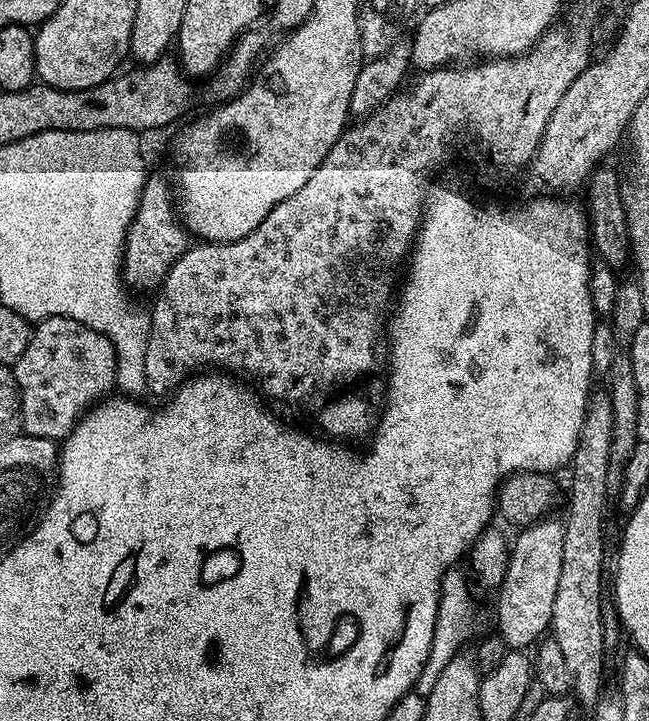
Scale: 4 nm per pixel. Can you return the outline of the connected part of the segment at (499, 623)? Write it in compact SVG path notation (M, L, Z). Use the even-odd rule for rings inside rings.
M543 518L528 527L521 527L510 544L508 565L504 571L504 580L498 586L496 596L495 631L512 650L528 650L549 631L554 614L554 594L558 594L558 578L562 574L562 542L564 525L558 519Z

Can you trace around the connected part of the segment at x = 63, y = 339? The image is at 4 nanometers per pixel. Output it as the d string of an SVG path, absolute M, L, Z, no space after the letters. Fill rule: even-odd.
M51 316L33 327L32 337L14 365L20 392L20 427L23 435L37 436L57 442L72 431L81 415L93 404L113 391L116 382L116 348L102 334L83 328L65 316Z

